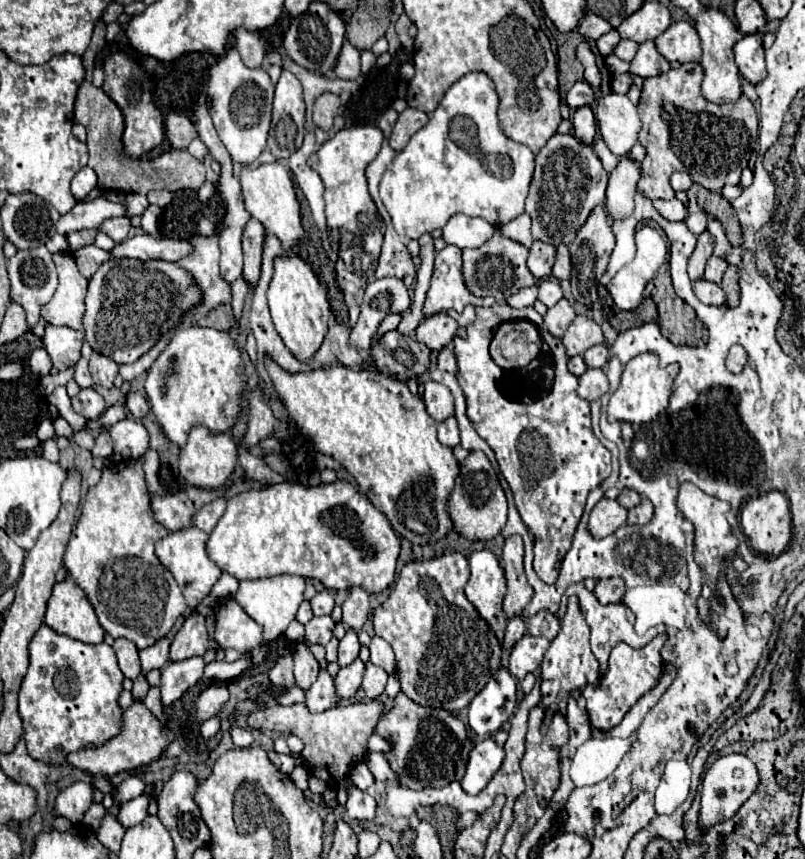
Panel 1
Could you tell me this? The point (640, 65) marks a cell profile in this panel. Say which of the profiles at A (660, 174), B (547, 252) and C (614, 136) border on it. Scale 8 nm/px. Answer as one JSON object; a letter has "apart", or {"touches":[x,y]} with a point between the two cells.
{"A":{"touches":[657,74]},"B":"apart","C":"apart"}

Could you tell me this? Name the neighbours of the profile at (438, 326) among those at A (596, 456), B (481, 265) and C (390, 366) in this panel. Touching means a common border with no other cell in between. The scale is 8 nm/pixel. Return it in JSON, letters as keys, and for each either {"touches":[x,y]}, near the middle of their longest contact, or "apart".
{"A":{"touches":[459,334]},"B":"apart","C":{"touches":[424,344]}}

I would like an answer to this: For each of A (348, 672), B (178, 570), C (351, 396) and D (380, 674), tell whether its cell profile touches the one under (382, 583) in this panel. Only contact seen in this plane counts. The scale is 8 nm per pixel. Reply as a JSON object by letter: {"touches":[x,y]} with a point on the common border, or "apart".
{"A":"apart","B":{"touches":[210,557]},"C":{"touches":[382,514]},"D":"apart"}

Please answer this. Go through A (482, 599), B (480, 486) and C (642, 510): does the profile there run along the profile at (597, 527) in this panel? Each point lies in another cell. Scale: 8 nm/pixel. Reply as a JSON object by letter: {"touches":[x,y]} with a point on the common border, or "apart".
{"A":"apart","B":"apart","C":{"touches":[627,518]}}

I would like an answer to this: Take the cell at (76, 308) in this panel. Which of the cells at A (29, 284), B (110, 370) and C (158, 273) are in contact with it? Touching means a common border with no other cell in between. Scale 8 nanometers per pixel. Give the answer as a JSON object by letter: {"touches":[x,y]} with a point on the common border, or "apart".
{"A":{"touches":[56,287]},"B":"apart","C":{"touches":[84,304]}}

